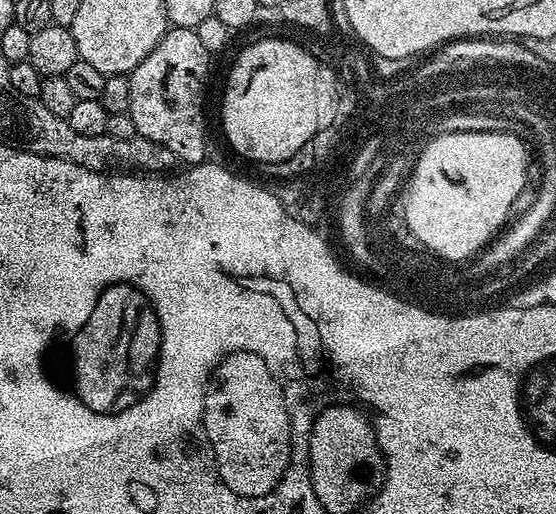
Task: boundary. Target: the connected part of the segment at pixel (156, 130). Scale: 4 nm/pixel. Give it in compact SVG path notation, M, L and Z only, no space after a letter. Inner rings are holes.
M171 27L160 38L158 45L144 58L144 62L136 65L129 73L132 86L132 102L130 117L136 126L138 135L145 140L160 142L160 146L168 146L172 154L183 165L201 164L206 156L206 116L202 113L202 79L210 72L211 53L204 50L200 38L196 38L193 28Z

